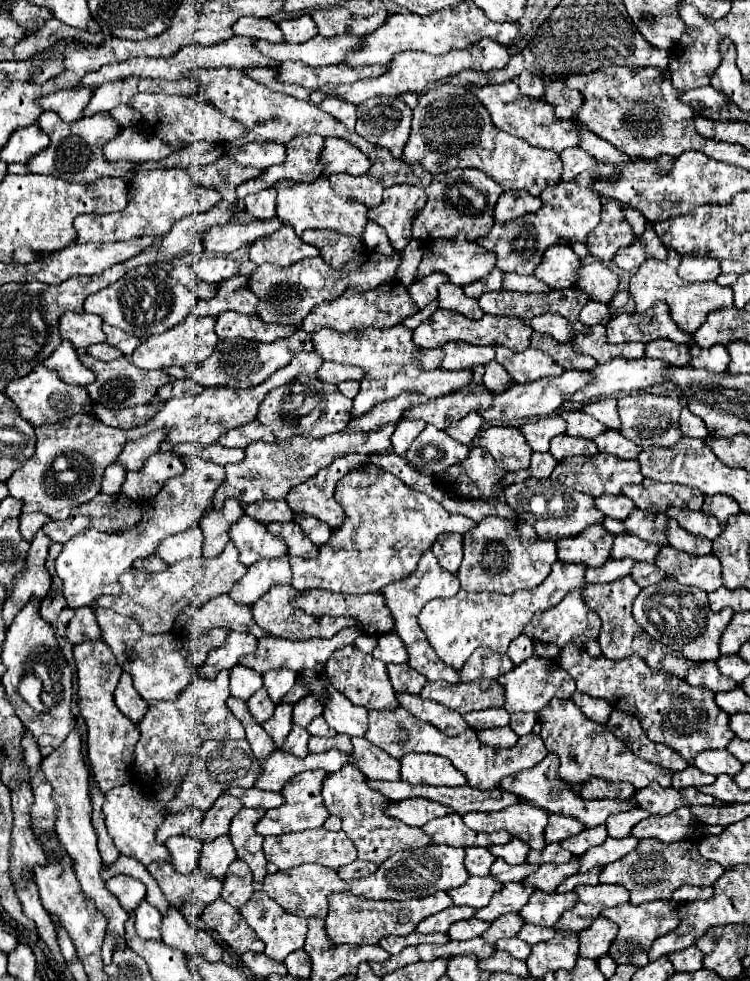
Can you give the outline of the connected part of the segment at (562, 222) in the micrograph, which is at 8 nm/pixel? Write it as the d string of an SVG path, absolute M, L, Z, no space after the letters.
M597 164L595 168L579 174L571 182L559 182L559 186L551 186L543 190L541 202L543 206L533 216L523 216L519 220L507 222L503 226L495 226L487 236L479 238L477 242L497 254L497 268L503 272L515 272L515 274L533 274L533 270L539 266L543 252L553 244L575 244L585 242L587 234L599 224L599 212L601 212L601 196L593 190L595 182L615 182L615 166L611 164Z

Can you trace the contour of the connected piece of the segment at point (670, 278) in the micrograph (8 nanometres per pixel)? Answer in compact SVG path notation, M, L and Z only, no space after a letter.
M667 246L667 258L665 260L649 258L637 270L637 274L629 282L629 292L635 300L635 314L645 314L657 302L665 302L669 306L669 316L673 318L673 322L683 332L693 334L705 322L709 312L733 306L733 292L731 292L731 288L723 288L717 282L697 282L697 284L683 282L677 274L679 264L681 264L681 256L671 246Z

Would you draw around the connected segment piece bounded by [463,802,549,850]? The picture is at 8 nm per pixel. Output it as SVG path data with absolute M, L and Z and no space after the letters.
M517 802L501 812L471 812L463 816L465 826L477 832L499 832L507 830L513 838L523 840L533 850L545 848L543 826L547 824L547 812L531 806L529 802Z

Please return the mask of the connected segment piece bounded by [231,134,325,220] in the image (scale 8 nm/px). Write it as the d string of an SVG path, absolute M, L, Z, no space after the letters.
M301 134L287 144L287 160L283 164L269 167L267 170L237 186L237 204L231 208L231 218L237 220L245 212L243 198L247 194L255 194L263 188L282 179L295 180L295 182L315 182L325 174L321 152L323 152L323 138L315 134Z

